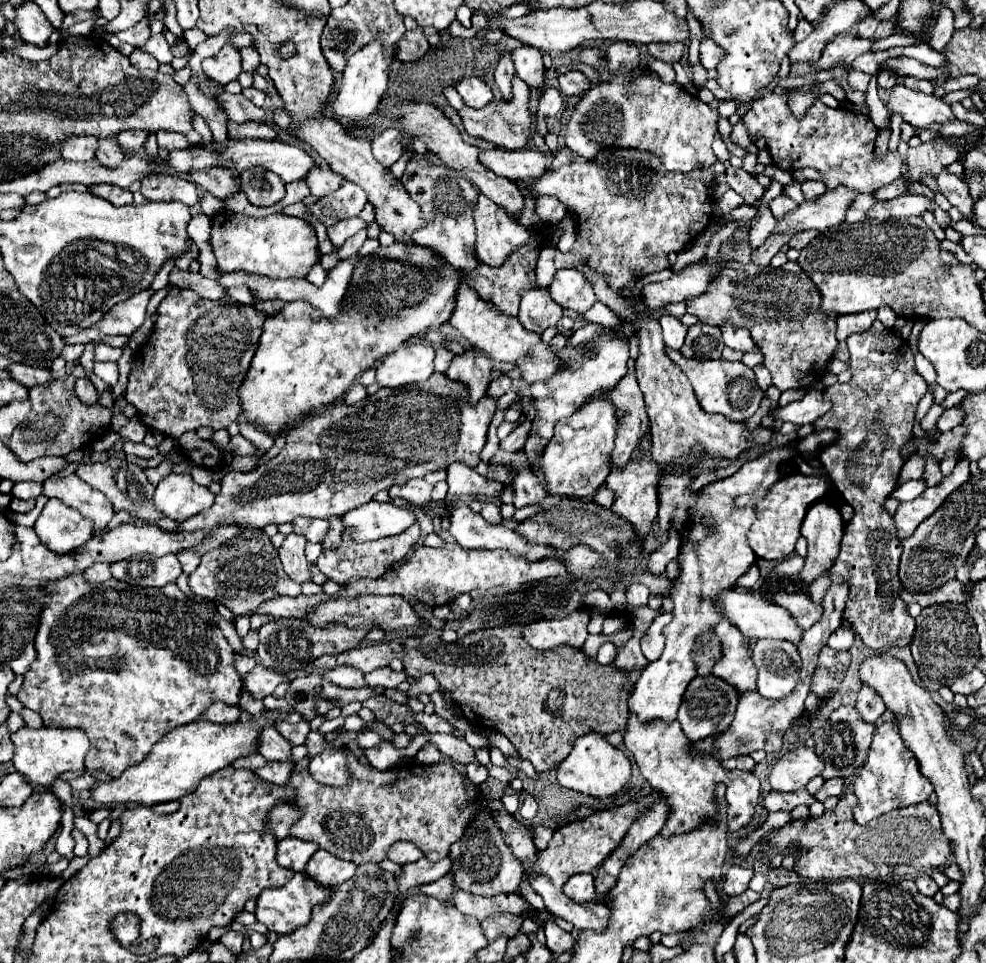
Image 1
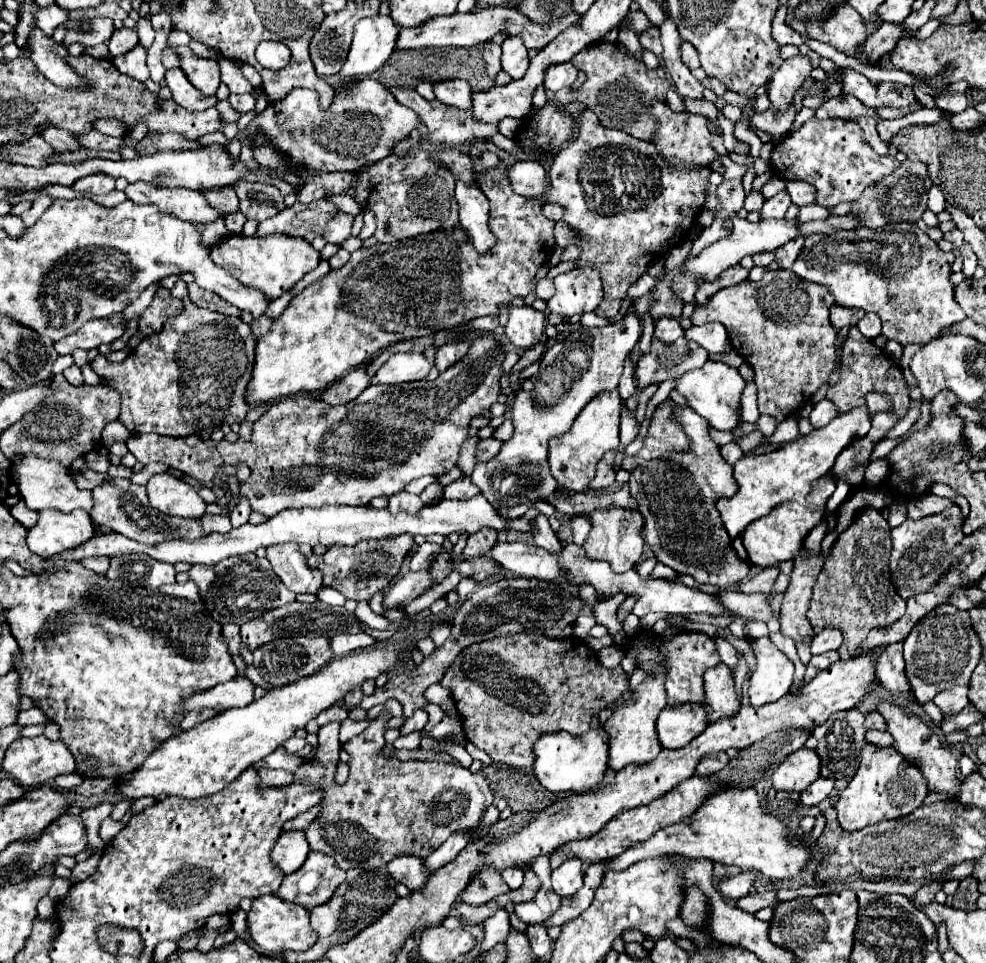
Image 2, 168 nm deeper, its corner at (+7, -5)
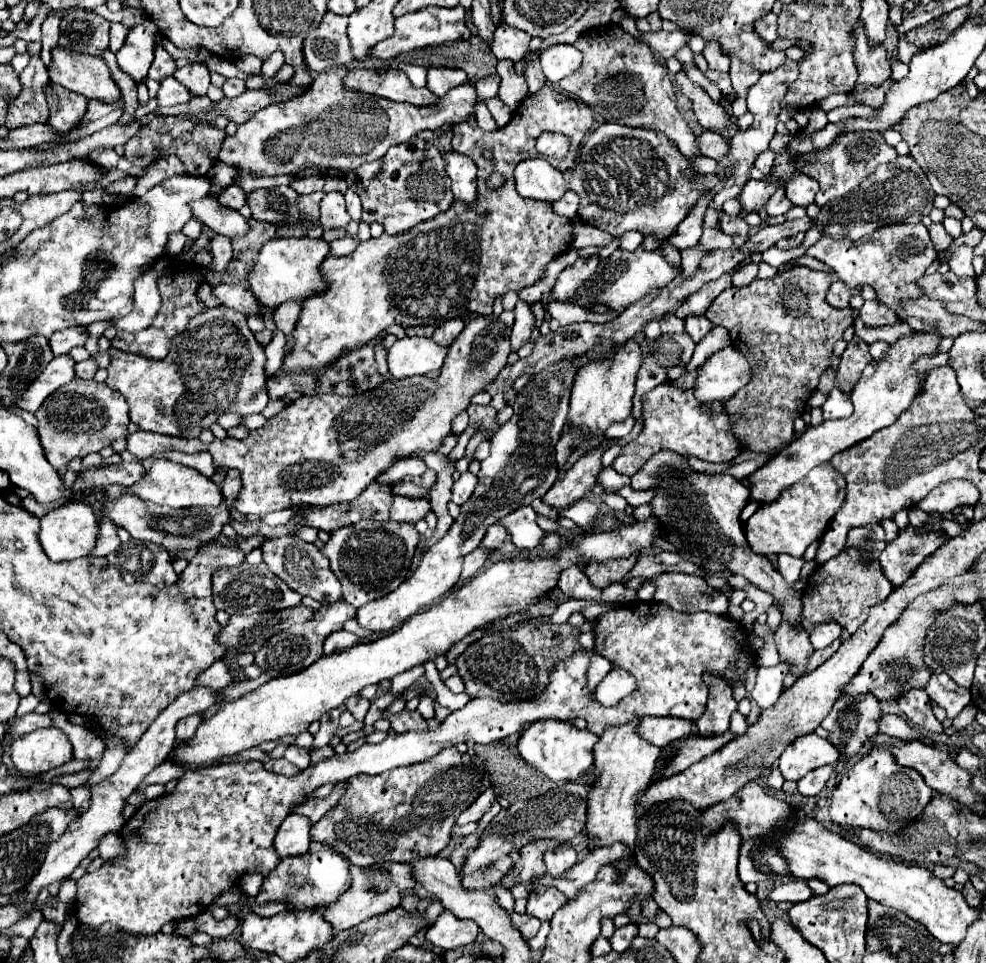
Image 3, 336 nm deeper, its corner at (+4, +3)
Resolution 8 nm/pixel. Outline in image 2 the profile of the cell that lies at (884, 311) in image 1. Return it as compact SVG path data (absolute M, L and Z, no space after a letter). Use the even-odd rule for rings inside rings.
M868 312L868 314L858 322L858 328L860 328L860 332L862 332L866 338L876 338L876 336L880 336L880 330L882 330L880 316Z

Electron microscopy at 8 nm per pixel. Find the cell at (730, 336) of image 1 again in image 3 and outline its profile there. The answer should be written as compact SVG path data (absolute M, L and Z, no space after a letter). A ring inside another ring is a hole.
M687 316L685 318L685 332L693 338L693 342L699 342L711 328L713 328L713 324L705 316Z

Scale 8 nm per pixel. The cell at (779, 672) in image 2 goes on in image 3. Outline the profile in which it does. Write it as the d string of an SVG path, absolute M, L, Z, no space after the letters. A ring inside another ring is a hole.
M777 664L771 668L759 668L757 682L755 682L751 696L759 704L761 710L767 710L769 706L773 706L779 700L785 674L787 674L787 664Z

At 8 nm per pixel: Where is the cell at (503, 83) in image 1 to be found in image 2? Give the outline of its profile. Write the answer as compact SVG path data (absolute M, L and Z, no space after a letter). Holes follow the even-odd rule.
M486 42L484 60L488 64L488 76L494 80L498 76L498 72L502 70L502 66L500 66L500 46L496 46L492 42Z

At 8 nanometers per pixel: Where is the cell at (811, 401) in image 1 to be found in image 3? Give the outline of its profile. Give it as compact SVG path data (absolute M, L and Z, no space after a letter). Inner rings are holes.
M833 388L823 404L823 418L825 420L839 420L847 418L853 412L851 396L839 388Z

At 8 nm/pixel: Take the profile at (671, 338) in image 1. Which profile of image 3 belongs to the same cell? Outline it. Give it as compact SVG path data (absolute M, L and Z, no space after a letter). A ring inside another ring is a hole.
M667 314L659 320L661 324L661 332L663 334L675 334L675 332L683 332L683 320L673 316L673 314Z

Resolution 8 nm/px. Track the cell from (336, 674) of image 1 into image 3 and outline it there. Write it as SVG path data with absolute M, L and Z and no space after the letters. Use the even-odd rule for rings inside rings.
M355 696L355 698L349 698L347 702L345 702L345 706L347 706L347 710L355 716L355 720L363 720L365 718L365 714L367 714L367 710L369 710L369 706L371 706L371 702L369 700L365 700L365 698L359 698L359 696Z

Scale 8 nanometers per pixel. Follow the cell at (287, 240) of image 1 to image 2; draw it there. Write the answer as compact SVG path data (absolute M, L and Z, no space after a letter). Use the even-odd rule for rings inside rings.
M228 234L222 242L210 248L210 258L216 266L226 268L244 286L258 288L270 300L280 298L288 288L300 282L304 274L320 264L320 252L314 250L310 242L304 242L304 238L288 238L288 234L272 234L268 238Z

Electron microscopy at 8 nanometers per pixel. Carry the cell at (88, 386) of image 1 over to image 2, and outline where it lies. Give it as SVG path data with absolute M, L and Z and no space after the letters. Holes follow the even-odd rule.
M72 364L70 368L66 368L66 370L64 370L64 376L66 376L66 380L68 380L72 386L80 386L80 384L84 384L82 370L80 370L80 366L76 366L76 364Z

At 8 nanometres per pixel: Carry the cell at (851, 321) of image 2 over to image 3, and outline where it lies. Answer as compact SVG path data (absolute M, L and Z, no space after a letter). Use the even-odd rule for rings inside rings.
M835 280L835 282L829 286L825 300L827 300L827 304L831 304L833 308L849 308L849 298L851 298L853 294L855 294L853 288L849 288L847 284Z

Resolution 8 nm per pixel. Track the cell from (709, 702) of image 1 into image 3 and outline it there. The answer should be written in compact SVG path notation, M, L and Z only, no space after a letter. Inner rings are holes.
M643 716L639 720L639 726L637 726L637 734L663 748L663 746L669 746L671 742L683 738L683 736L689 736L693 732L693 724L689 720L683 720L683 718L655 718L655 716Z

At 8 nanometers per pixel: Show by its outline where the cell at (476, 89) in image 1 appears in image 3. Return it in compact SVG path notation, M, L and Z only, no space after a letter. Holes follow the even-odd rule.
M427 68L427 88L435 96L447 94L447 90L467 82L467 74L457 68Z

